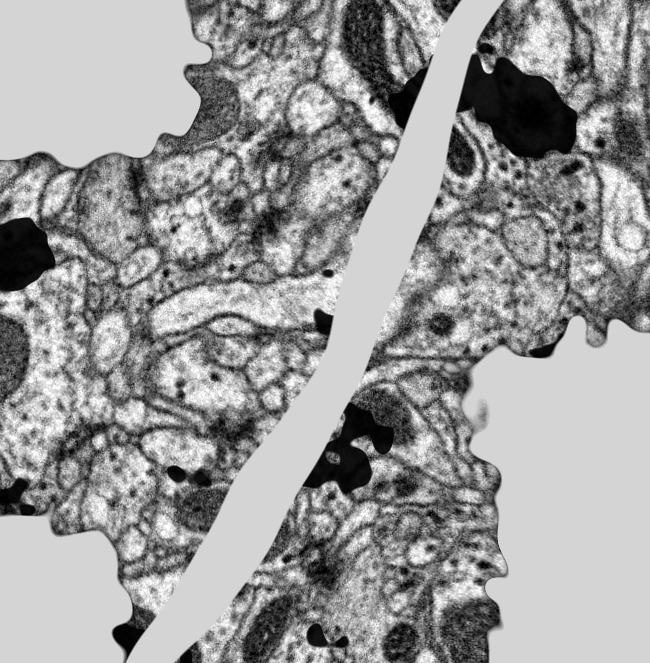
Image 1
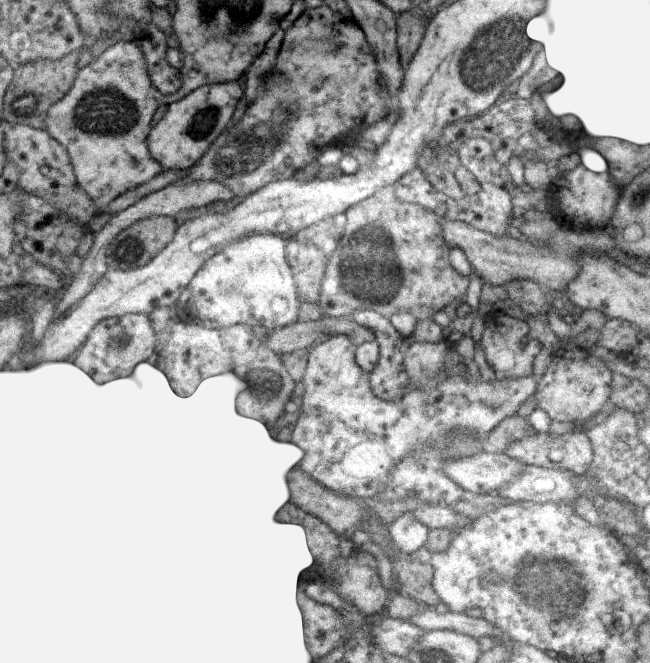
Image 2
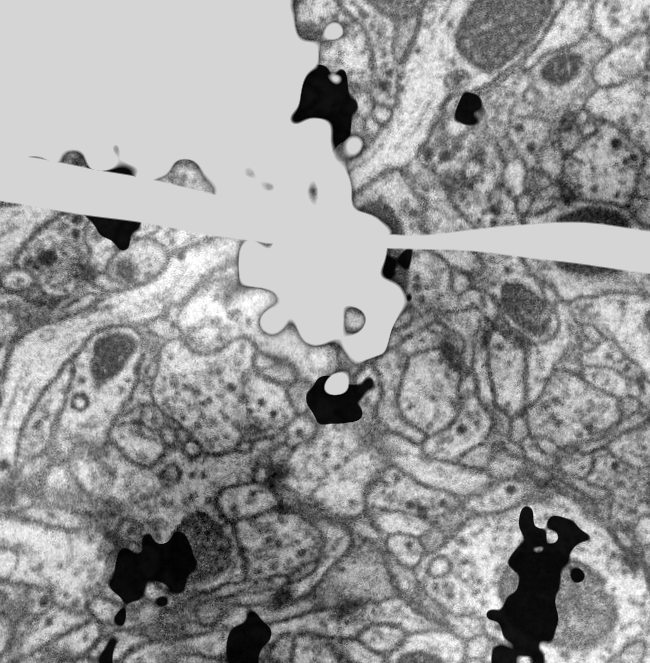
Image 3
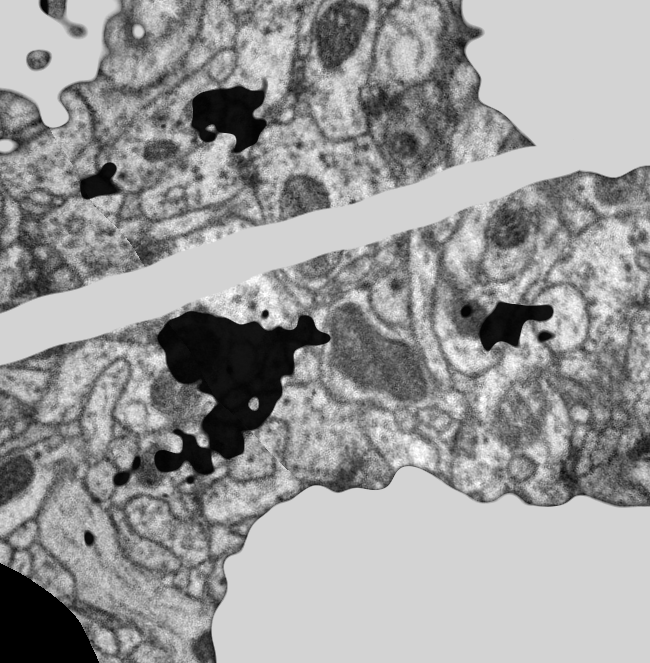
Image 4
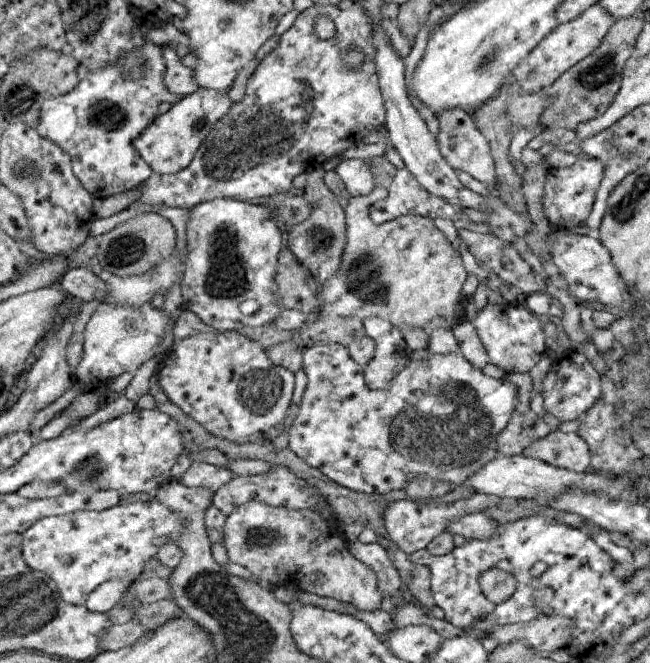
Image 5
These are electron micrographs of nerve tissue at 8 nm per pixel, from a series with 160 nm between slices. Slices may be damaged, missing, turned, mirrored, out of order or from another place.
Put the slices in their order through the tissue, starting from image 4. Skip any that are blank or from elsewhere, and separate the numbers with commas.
4, 5, 2, 3, 1

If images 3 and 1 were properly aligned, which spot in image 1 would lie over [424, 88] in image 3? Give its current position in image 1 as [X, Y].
[478, 541]

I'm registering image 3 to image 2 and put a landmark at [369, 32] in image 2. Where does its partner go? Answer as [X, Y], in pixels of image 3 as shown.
[372, 11]

